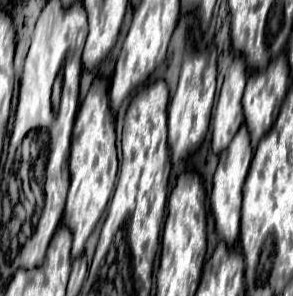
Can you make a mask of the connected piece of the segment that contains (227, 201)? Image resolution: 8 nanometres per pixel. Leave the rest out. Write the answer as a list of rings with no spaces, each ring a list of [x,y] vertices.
[[[241,124],[241,128],[237,130],[237,136],[233,136],[229,148],[225,148],[225,152],[221,152],[221,156],[219,156],[219,166],[217,166],[215,176],[213,176],[213,192],[211,192],[211,210],[215,216],[217,236],[223,242],[227,242],[227,246],[233,246],[237,242],[237,236],[239,236],[241,188],[245,182],[251,158],[253,158],[253,148],[251,148],[251,140],[249,140],[249,130],[245,128],[245,124]]]

